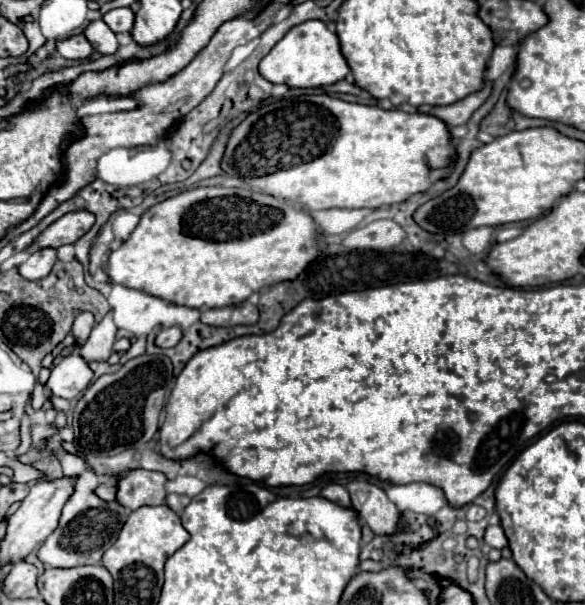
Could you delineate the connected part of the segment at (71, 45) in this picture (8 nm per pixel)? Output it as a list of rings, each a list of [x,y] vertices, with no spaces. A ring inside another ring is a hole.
[[[79,33],[79,35],[71,35],[67,39],[57,41],[57,53],[63,55],[65,59],[85,59],[85,57],[93,55],[93,47]]]

